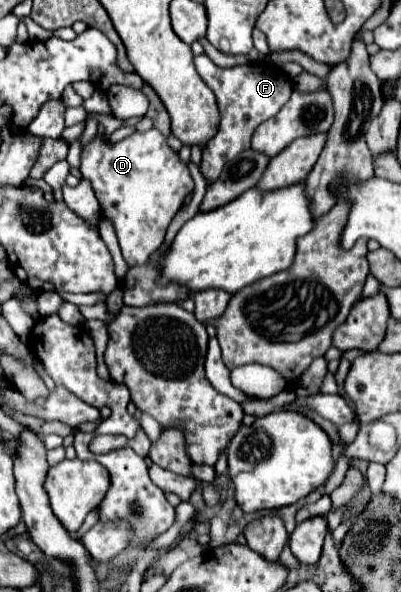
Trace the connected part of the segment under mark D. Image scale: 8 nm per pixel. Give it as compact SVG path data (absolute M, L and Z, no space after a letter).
M157 128L135 132L115 144L103 142L103 134L97 134L81 152L81 174L91 182L103 216L113 220L123 258L129 266L145 264L163 244L169 222L193 192L187 166L167 146L165 136Z

